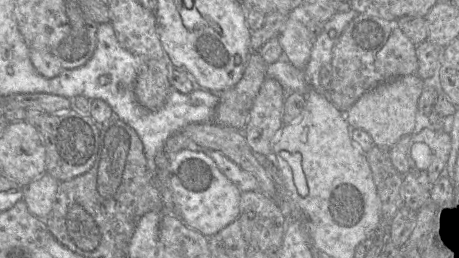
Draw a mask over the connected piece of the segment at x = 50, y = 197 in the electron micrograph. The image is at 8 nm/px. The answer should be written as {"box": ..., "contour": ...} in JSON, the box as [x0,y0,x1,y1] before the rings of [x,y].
{"box":[23,173,60,219],"contour":[[[44,173],[27,187],[23,200],[31,214],[40,219],[46,219],[55,201],[60,182],[48,173]]]}

